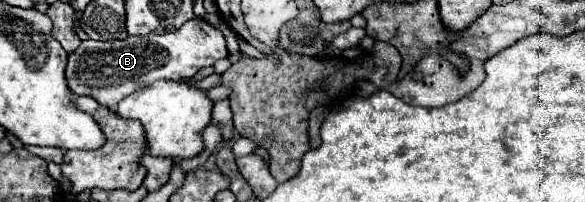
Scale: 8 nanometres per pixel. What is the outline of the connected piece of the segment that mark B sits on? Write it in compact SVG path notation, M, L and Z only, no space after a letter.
M192 18L176 32L128 36L126 40L96 42L84 40L80 48L68 56L66 80L76 96L92 96L102 106L116 106L128 94L156 82L156 80L186 80L200 68L214 66L216 60L228 58L224 36L218 28L202 18Z

